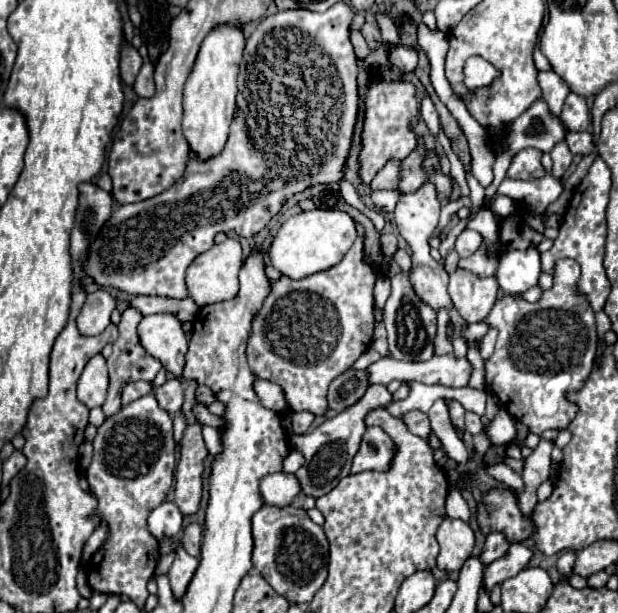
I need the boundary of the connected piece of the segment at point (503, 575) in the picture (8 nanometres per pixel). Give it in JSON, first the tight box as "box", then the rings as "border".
{"box":[483,544,533,594],"border":[[[511,544],[505,556],[501,556],[499,560],[491,562],[485,568],[485,574],[483,574],[483,588],[485,588],[485,592],[489,594],[493,590],[493,586],[497,586],[497,584],[505,582],[507,578],[519,574],[527,566],[531,556],[533,556],[533,552],[527,546]]]}

